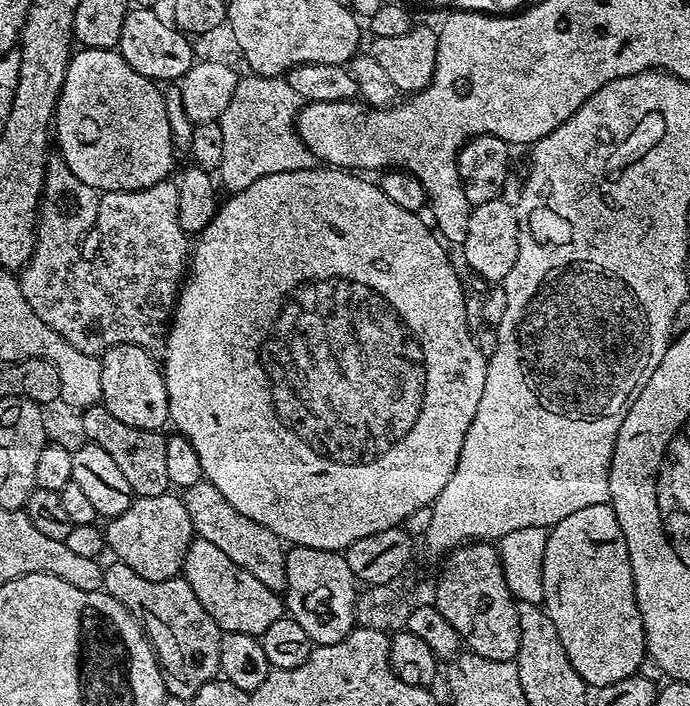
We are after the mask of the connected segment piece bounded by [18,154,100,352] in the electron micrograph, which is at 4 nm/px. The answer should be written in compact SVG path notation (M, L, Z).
M59 154L49 155L48 167L44 170L44 189L40 195L36 217L36 245L27 264L18 272L22 298L30 302L30 310L34 310L34 314L38 314L38 318L42 318L42 322L46 322L50 330L54 330L80 352L88 349L88 296L94 291L93 285L88 284L85 261L80 258L80 243L84 236L95 229L99 205L100 196L96 189L74 178L70 166L66 166Z

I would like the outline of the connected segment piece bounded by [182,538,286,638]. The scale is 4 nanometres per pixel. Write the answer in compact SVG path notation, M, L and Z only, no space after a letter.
M193 539L192 545L186 550L182 578L190 586L206 614L214 618L221 633L237 632L259 638L285 615L286 605L283 599L262 586L262 582L258 582L254 574L230 562L230 558L226 558L226 554L222 554L222 550L214 546L214 542Z

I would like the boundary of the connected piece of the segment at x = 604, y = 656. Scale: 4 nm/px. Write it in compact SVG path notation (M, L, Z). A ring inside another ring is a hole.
M621 529L616 532L592 532L592 536L576 536L576 532L572 532L572 536L564 536L564 532L560 532L560 536L556 536L552 531L549 531L548 541L544 547L544 556L541 558L541 580L544 587L542 607L548 613L558 632L558 638L562 642L562 649L566 652L566 658L570 660L570 665L573 666L577 674L584 679L585 684L593 689L598 689L610 682L622 682L622 678L630 678L641 671L640 663L646 660L643 620L636 606L636 587L632 577L630 558L626 550L626 540L622 538Z

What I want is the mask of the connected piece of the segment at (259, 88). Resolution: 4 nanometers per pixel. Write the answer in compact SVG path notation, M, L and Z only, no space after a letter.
M241 77L234 97L218 121L222 130L222 162L218 169L229 193L241 192L268 174L290 173L315 167L316 161L296 133L296 113L304 105L300 94L291 89L285 77Z

